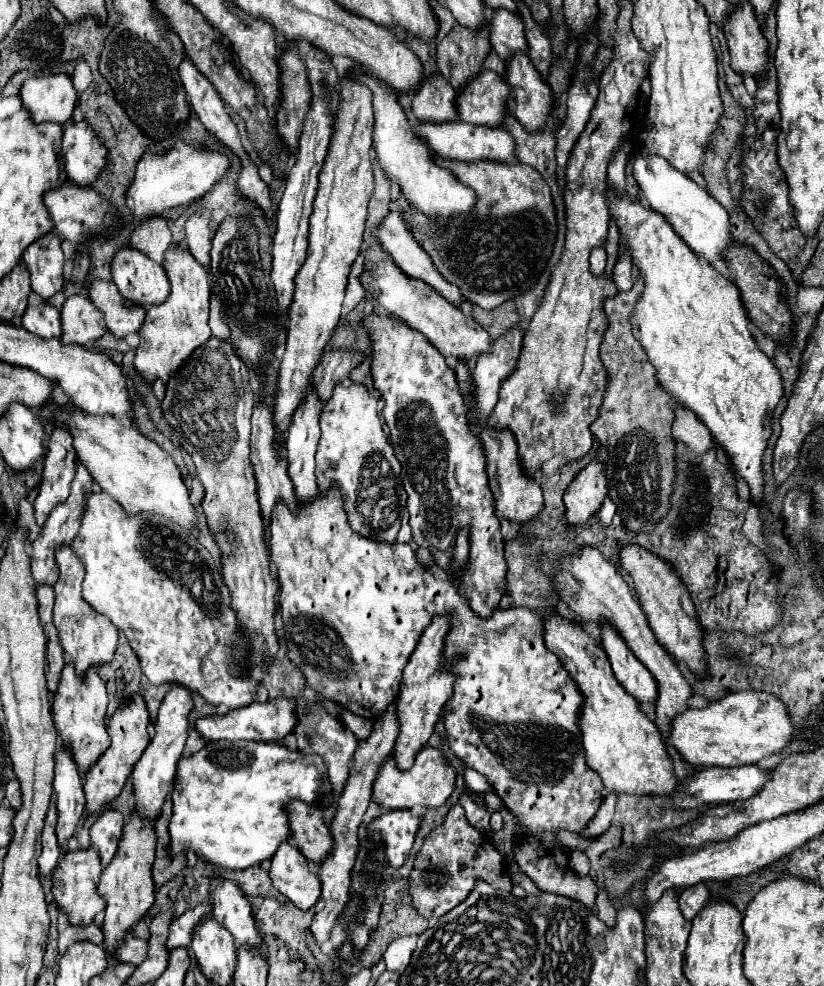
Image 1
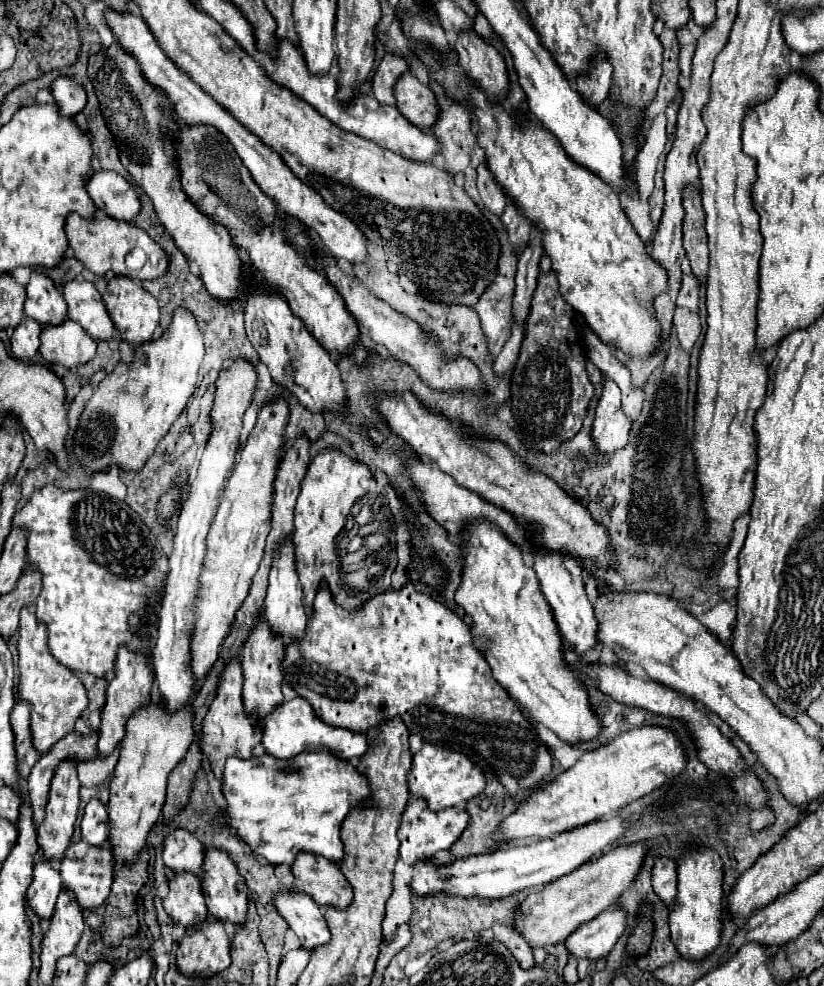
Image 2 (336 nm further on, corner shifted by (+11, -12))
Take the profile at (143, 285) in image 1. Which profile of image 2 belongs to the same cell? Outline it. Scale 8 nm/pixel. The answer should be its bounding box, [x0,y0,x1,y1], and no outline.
[102,276,160,344]

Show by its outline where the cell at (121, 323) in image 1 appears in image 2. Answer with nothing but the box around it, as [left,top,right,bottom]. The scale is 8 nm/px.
[62,278,114,340]

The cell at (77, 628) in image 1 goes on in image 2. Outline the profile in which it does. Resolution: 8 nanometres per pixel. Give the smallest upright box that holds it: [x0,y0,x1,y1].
[18,608,88,754]

